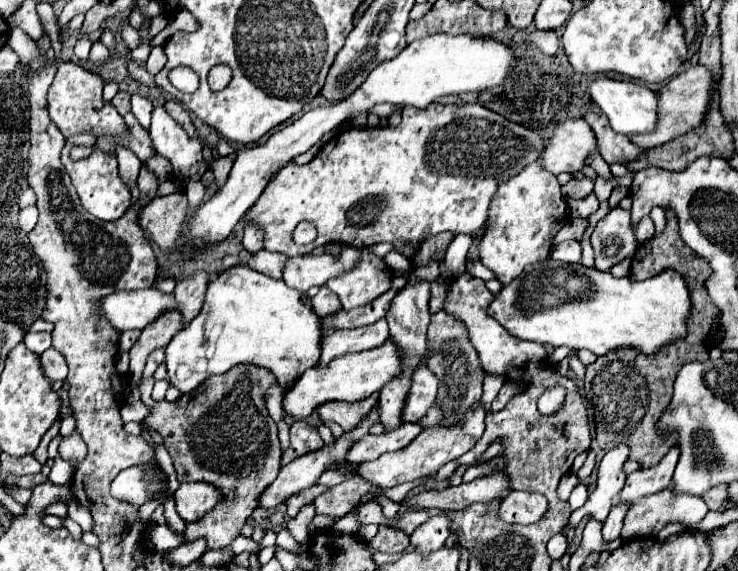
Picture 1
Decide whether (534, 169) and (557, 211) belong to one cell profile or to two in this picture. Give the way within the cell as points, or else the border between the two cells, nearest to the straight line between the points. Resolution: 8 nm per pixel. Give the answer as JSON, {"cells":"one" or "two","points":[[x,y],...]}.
{"cells":"one","points":[[544,193]]}

